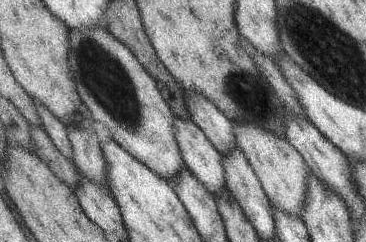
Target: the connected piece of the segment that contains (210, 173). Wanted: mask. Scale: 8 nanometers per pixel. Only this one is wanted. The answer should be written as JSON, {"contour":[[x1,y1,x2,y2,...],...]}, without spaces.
{"contour":[[174,115,173,132,183,162,198,181,201,181,214,197,227,190,222,155,210,143,202,129,191,118]]}

